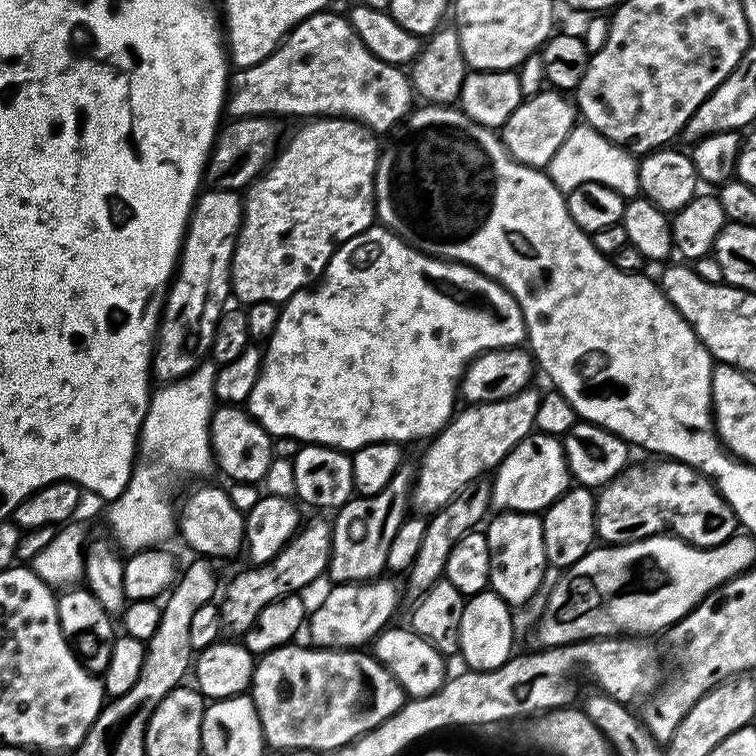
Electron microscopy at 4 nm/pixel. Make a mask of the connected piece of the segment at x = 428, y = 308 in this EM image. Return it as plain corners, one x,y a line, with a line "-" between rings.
395,239
381,246
380,253
372,260
372,268
367,268
360,261
360,256
352,249
351,243
340,245
328,261
328,267
324,269
322,279
315,285
316,293
312,293
312,290
301,290
283,301
276,329
273,330
271,336
267,337
268,349
266,347
263,349
262,364
270,364
270,366
262,367
268,372
276,372
276,380
284,376
286,396
290,394
296,398
300,396
300,400
306,400
312,406
312,410
314,410
314,398
316,398
316,410
322,412
320,416
326,416
326,418
320,418
320,436
309,438
307,441
309,444
326,444
329,448
355,450
383,440
405,442
404,440
412,440
415,436
435,437
454,415
454,409
457,407
455,406
456,396
458,400
458,389
461,387
466,365
482,352
516,346
525,339
524,315
520,312
518,302
498,281
491,280
470,264
461,264
454,260
433,256
411,243
408,245
408,242
403,239

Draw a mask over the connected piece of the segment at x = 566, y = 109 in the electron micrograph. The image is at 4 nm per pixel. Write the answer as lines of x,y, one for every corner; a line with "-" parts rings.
560,90
547,91
536,92
529,100
528,97
521,99
520,105
509,114
502,127
504,147
519,164
528,168
547,169
555,161
557,150
578,124
576,108
567,100
568,96

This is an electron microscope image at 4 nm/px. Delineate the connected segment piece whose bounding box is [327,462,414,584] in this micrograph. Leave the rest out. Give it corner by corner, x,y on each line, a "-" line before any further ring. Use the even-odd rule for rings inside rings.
408,462
401,463
400,469
390,478
390,482
382,491
373,496
353,498
347,500
335,513
336,521
331,521
332,555
328,557
329,577
333,576
336,584
350,584
353,582
367,582
379,577
380,572
387,566
392,556
392,543
410,512
410,493
414,487
414,468

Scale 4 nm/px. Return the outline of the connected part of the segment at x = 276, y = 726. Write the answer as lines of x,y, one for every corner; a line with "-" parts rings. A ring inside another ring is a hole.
289,642
263,653
252,669
250,695
260,710
262,736
268,739
270,747
305,748
313,754
335,753
392,716
394,708
388,705
388,687
394,684
394,677
374,655
363,656
360,650
333,650
328,646
299,648
298,645

